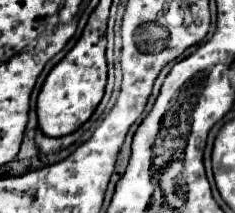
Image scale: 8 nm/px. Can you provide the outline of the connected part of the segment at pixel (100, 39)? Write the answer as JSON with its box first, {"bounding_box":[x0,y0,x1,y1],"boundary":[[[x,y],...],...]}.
{"bounding_box":[38,21,106,137],"boundary":[[[90,21],[72,51],[50,71],[38,95],[38,123],[48,137],[64,137],[90,119],[106,87],[106,35],[90,33]]]}

